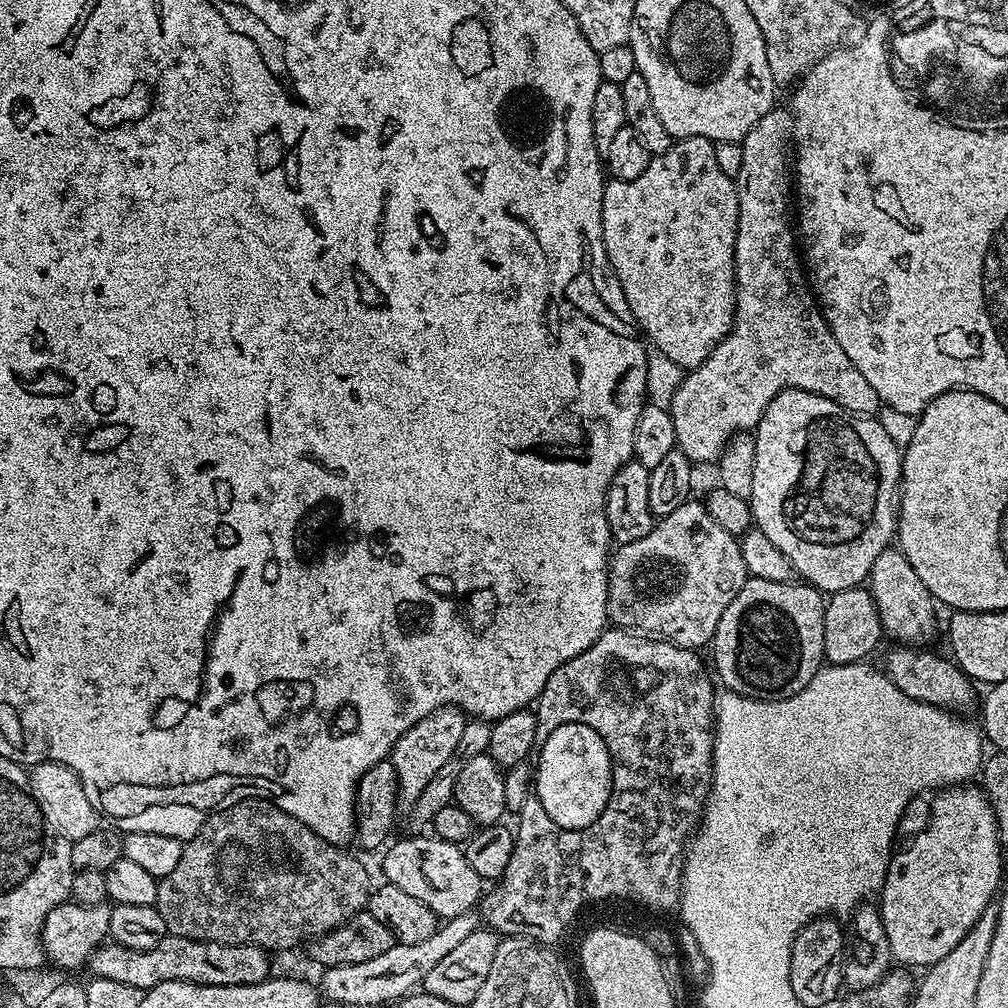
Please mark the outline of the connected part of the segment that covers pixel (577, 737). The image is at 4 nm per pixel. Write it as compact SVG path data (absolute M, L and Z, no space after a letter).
M566 718L550 728L544 742L536 742L532 792L540 798L540 808L548 812L554 824L568 828L586 828L594 824L610 802L612 780L612 750L602 732L592 724L578 718Z

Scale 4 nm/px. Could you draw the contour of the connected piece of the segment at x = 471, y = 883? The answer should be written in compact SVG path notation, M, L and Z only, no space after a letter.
M412 834L407 837L409 840L400 840L397 844L387 845L388 853L384 856L384 877L387 883L398 886L398 890L403 890L406 894L418 898L425 906L430 906L434 914L441 921L458 918L458 914L466 914L473 911L480 900L480 887L482 881L478 874L474 874L474 869L470 867L470 862L466 858L463 847L458 844L451 844L441 840L432 834Z

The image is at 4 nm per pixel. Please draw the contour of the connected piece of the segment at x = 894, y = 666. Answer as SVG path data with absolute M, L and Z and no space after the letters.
M912 646L892 647L884 656L882 671L890 682L894 682L894 686L898 686L898 690L902 690L902 694L923 704L934 704L949 710L968 708L975 700L977 703L977 685L947 655L944 657L935 656L932 652L915 652L918 650Z

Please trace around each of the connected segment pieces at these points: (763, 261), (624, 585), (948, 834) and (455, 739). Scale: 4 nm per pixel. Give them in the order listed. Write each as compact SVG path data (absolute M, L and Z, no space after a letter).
M774 106L746 134L744 139L739 141L742 146L742 170L738 170L736 175L736 193L738 194L738 238L736 239L736 249L734 250L734 266L736 267L736 316L732 320L732 329L718 342L715 350L696 368L691 369L685 375L684 381L674 390L672 395L671 413L674 418L674 434L676 435L676 447L686 456L693 465L708 464L719 461L720 455L724 453L724 445L739 432L746 432L755 429L756 423L762 418L766 406L774 402L774 398L782 390L787 388L797 388L818 394L822 398L830 398L830 402L838 402L838 406L845 408L847 412L852 412L856 416L875 417L879 413L882 405L880 395L858 374L858 366L846 358L846 350L838 346L838 338L830 330L830 326L824 320L824 315L820 313L820 306L816 303L813 289L810 287L809 277L806 275L805 265L802 263L801 253L798 251L798 236L794 231L794 216L788 213L788 207L794 204L794 168L790 163L790 145L792 144L792 114L787 107Z
M687 502L678 506L669 516L659 517L653 523L650 534L646 534L646 538L638 538L638 542L619 545L611 553L608 561L608 618L617 628L627 628L641 634L651 634L661 640L668 640L680 648L700 650L703 644L704 647L711 645L714 630L718 630L718 621L722 619L722 614L726 614L726 606L730 606L730 602L734 602L738 590L742 590L742 586L749 578L746 562L742 562L739 539L726 530L722 530L722 526L718 526L718 522L714 522L714 518L710 518L710 514L704 509L703 503Z
M949 786L937 791L933 795L936 797L932 800L932 813L928 816L928 825L913 838L912 845L909 848L904 848L901 852L899 849L893 855L890 866L888 867L888 873L884 879L884 887L878 893L878 907L880 916L883 918L884 925L886 926L886 936L890 938L892 958L897 965L924 964L923 966L931 966L934 962L946 958L946 954L950 954L950 950L954 950L954 946L958 946L958 942L962 942L962 938L966 938L970 926L974 926L974 922L978 922L978 918L990 907L1002 886L1000 875L1004 872L1004 860L1000 857L1002 845L1000 843L1000 835L998 834L998 826L996 825L996 815L992 809L991 802L989 802L987 796L984 794L983 787L968 787L972 786Z
M455 706L437 708L436 711L422 718L398 742L392 747L390 759L396 771L396 783L398 785L398 796L401 801L414 802L426 790L426 782L442 770L442 765L450 759L450 754L458 747L462 738L462 730L466 723L465 713Z

